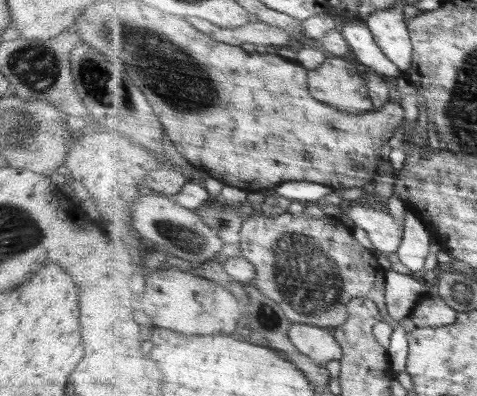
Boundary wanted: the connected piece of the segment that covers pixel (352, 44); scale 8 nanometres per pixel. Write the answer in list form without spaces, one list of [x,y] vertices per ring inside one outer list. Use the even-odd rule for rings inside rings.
[[[367,21],[349,22],[349,24],[345,24],[342,31],[349,42],[349,47],[361,63],[381,73],[385,78],[387,76],[389,78],[404,76],[401,67],[379,47]]]

